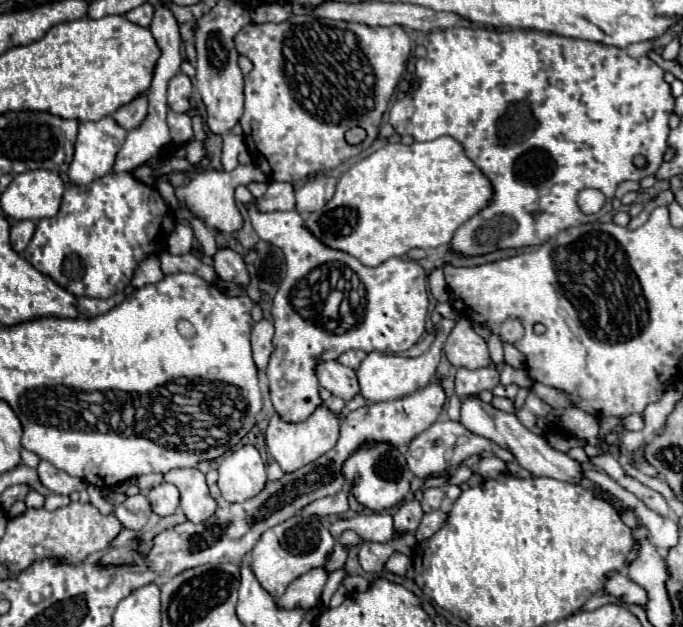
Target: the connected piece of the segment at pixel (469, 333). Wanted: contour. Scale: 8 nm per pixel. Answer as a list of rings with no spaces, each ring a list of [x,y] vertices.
[[[457,316],[457,326],[445,342],[445,356],[455,368],[477,370],[491,362],[487,342],[469,326],[469,320]]]

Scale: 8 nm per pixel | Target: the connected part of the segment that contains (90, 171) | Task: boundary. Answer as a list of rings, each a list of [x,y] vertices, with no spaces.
[[[105,116],[97,122],[81,122],[79,124],[79,134],[75,142],[75,156],[69,166],[69,180],[71,184],[91,184],[93,180],[105,176],[111,172],[111,166],[115,162],[115,154],[123,146],[127,136],[127,130],[119,126],[111,116]]]

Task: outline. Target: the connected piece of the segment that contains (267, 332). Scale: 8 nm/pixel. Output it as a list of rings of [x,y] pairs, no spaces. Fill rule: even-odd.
[[[261,320],[253,326],[253,332],[251,332],[251,346],[253,346],[253,360],[255,360],[255,366],[259,372],[263,372],[269,364],[269,356],[271,356],[271,350],[273,350],[273,324],[269,320]]]

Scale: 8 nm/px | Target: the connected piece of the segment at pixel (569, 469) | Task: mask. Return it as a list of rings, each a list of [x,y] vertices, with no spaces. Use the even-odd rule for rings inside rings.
[[[465,396],[461,400],[461,424],[469,432],[473,432],[477,436],[483,436],[487,440],[493,440],[495,444],[499,444],[499,446],[507,448],[509,452],[513,452],[519,466],[529,470],[533,476],[549,476],[549,478],[565,480],[565,482],[579,482],[583,478],[579,462],[571,460],[565,452],[559,452],[559,450],[551,448],[545,438],[541,438],[541,436],[533,434],[529,428],[525,428],[517,420],[515,414],[503,412],[503,410],[495,408],[493,404],[483,402],[479,396]]]

